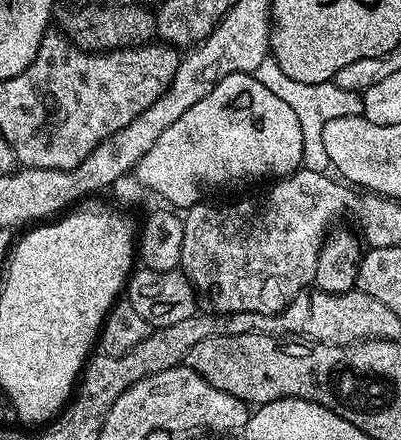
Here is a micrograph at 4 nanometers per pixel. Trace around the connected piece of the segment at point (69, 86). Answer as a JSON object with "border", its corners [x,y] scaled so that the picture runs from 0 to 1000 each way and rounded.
{"border":[[[117,68],[105,82],[105,98],[85,132],[85,161],[105,161],[105,180],[115,180],[115,198],[135,207],[135,216],[155,216],[155,198],[165,198],[165,216],[155,216],[155,243],[165,243],[165,261],[175,261],[175,280],[195,280],[195,316],[200,332],[247,332],[264,314],[299,300],[314,284],[329,282],[362,250],[399,223],[431,184],[449,136],[446,118],[424,107],[367,102],[362,107],[314,107],[304,116],[197,116],[187,98],[177,98],[152,70]]]}

